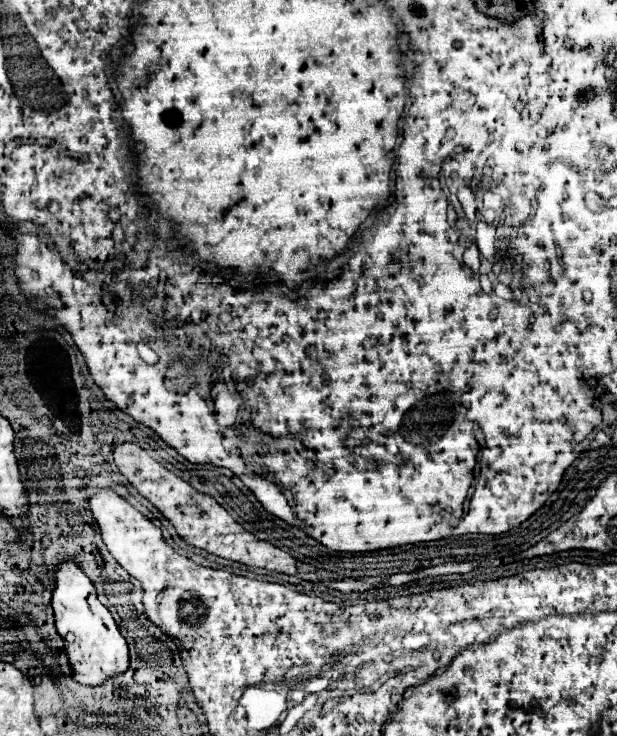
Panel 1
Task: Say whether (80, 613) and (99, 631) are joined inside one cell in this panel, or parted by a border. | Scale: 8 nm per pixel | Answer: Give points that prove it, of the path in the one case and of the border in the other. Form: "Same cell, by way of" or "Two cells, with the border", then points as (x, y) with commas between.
Same cell, by way of (90, 623)

